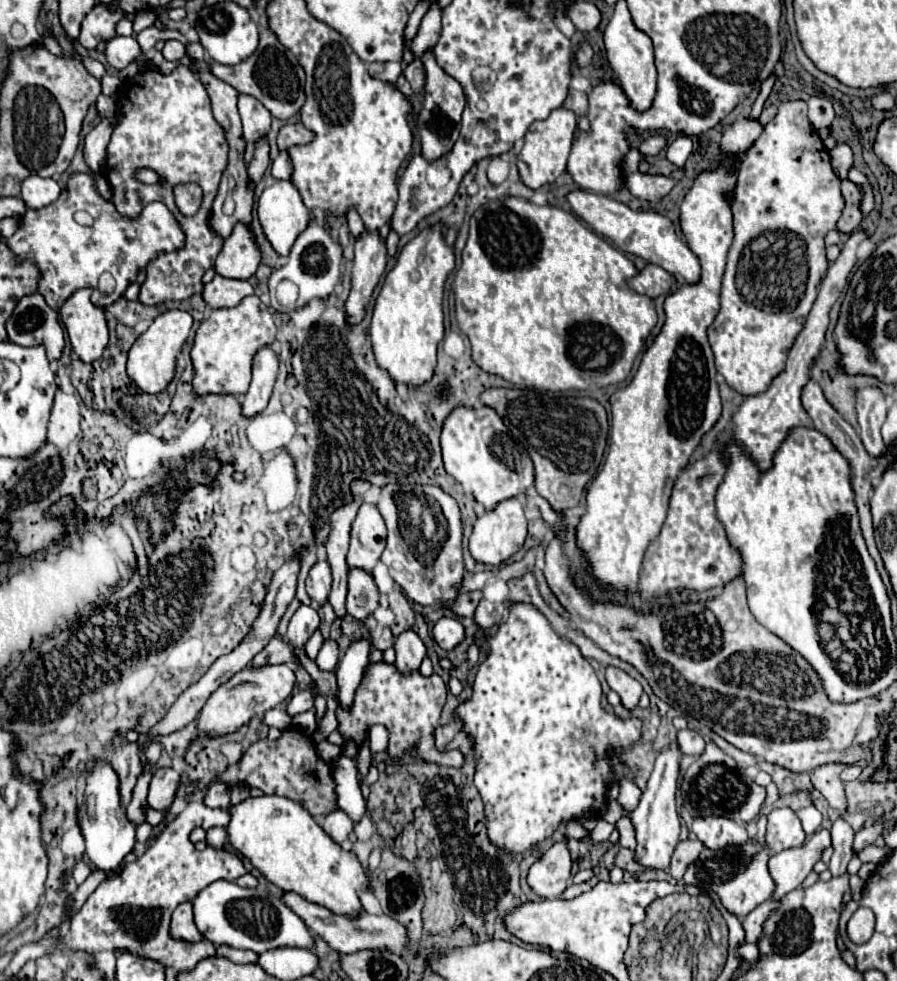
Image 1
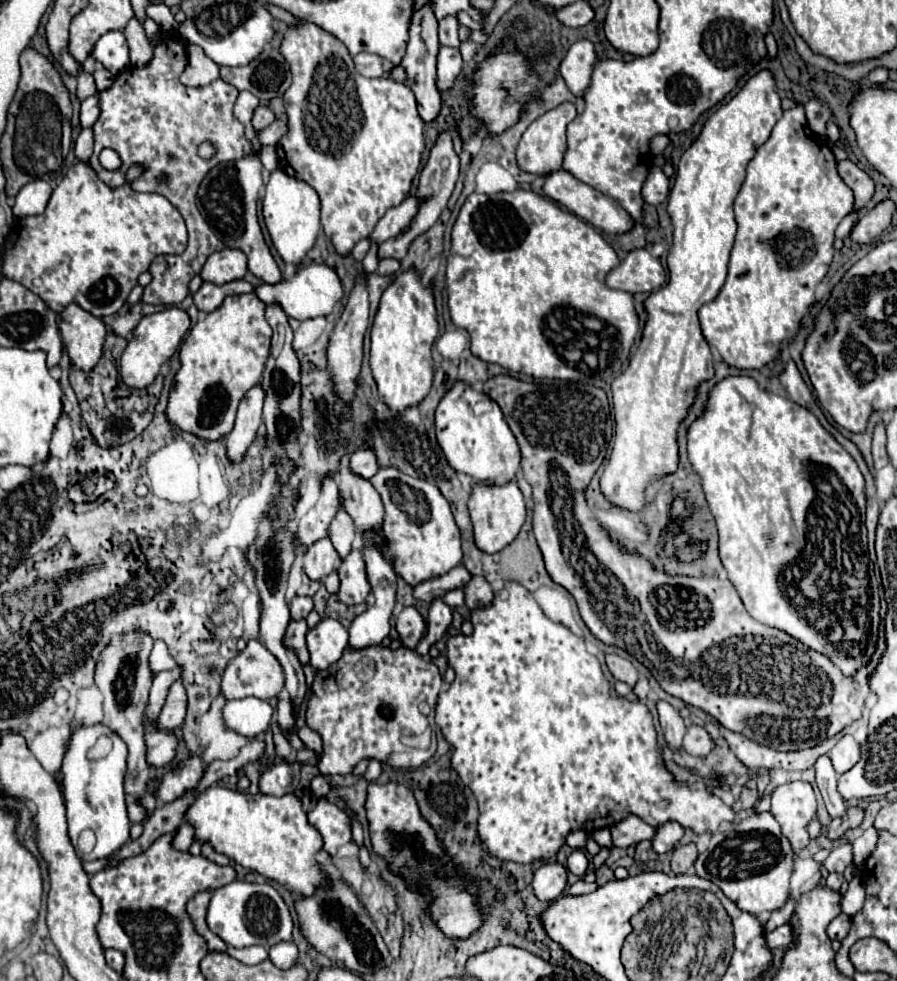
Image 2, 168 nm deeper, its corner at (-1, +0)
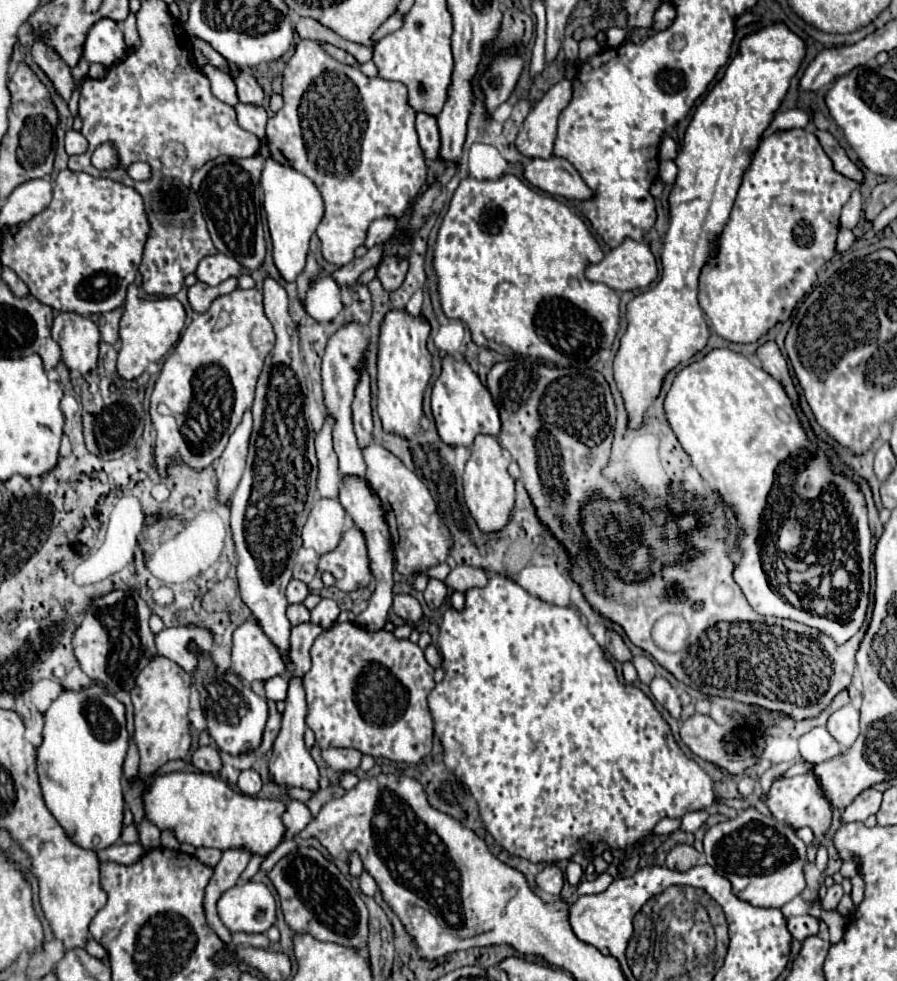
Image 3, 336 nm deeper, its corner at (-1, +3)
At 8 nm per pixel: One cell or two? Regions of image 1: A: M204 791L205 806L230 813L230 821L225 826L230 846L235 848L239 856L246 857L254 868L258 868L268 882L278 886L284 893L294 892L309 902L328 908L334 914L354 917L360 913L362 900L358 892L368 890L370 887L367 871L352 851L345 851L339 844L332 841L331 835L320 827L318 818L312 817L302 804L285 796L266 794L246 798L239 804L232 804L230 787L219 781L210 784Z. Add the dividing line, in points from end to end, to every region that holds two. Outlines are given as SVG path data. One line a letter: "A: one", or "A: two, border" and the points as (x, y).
A: one

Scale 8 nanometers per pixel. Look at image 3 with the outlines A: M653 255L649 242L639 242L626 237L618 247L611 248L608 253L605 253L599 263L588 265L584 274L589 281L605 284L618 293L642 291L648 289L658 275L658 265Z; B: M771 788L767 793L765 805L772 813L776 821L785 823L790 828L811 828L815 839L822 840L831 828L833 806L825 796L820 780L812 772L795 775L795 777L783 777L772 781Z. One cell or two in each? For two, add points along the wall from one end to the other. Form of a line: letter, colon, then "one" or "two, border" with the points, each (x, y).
A: one
B: one

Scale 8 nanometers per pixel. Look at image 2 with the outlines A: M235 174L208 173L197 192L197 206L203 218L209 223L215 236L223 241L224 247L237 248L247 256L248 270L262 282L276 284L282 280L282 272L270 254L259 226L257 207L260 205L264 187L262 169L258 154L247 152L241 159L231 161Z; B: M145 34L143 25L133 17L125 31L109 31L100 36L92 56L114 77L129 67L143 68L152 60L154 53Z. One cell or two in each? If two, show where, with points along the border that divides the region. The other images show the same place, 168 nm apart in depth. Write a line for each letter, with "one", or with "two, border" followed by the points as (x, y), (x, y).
A: one
B: two, border (123, 31), (122, 34), (128, 46), (130, 66)

